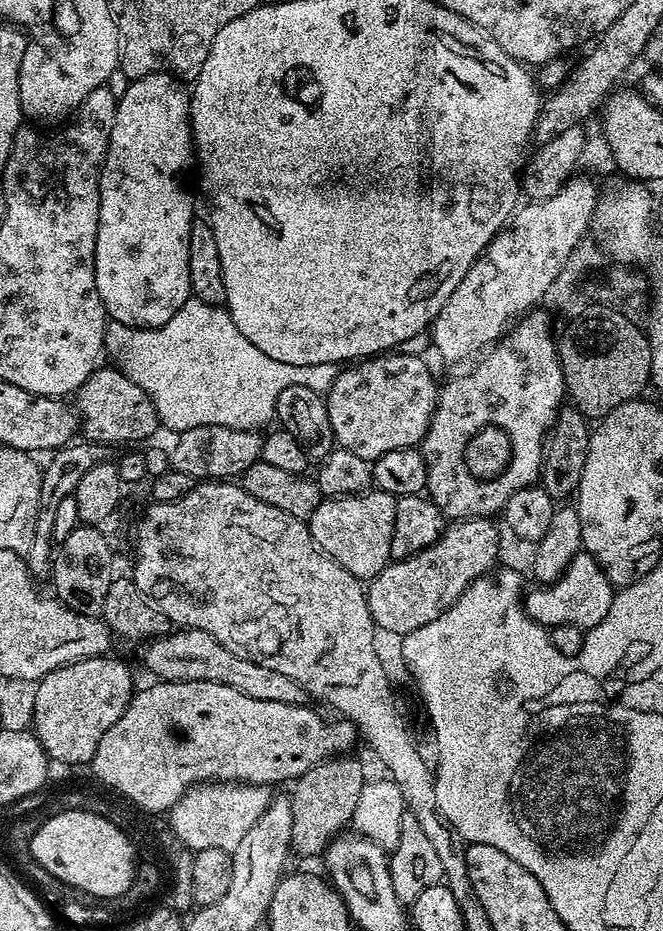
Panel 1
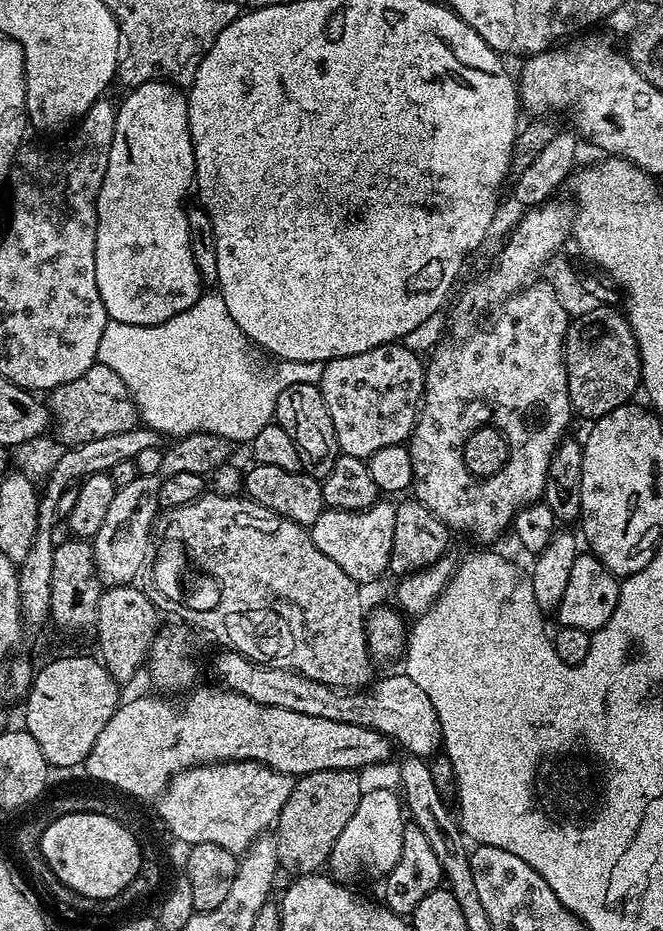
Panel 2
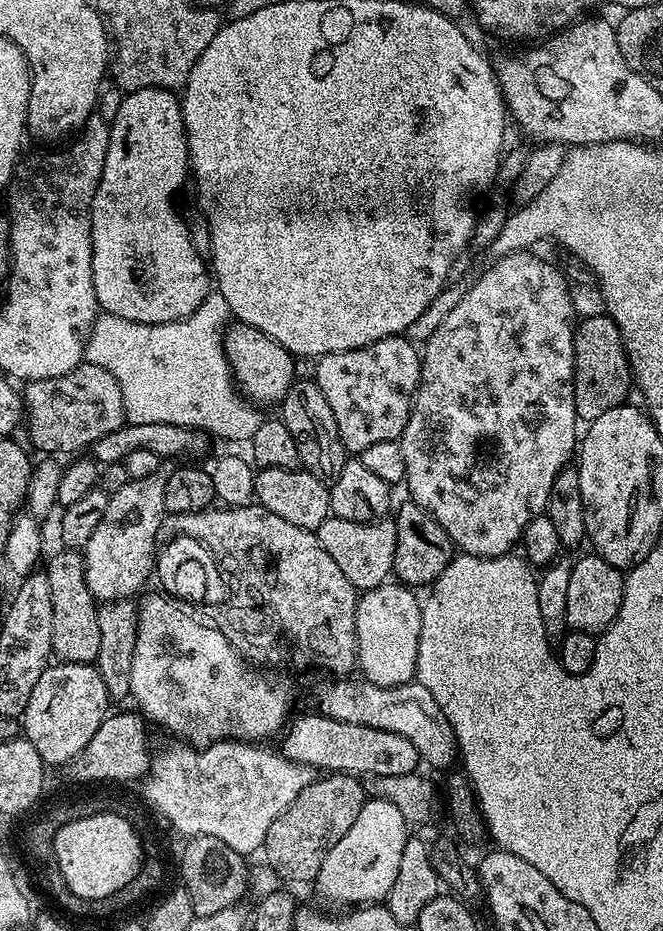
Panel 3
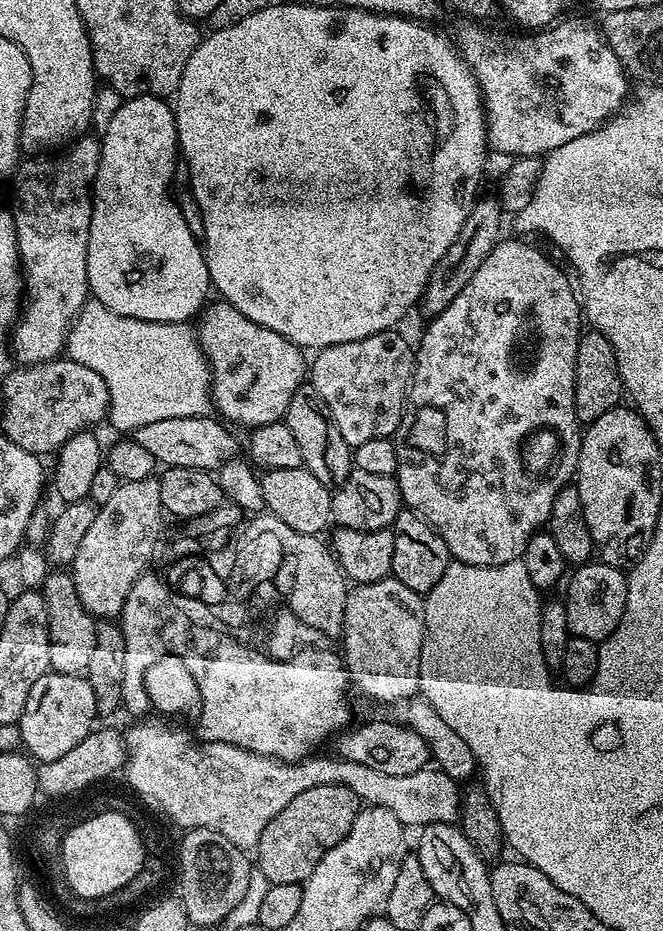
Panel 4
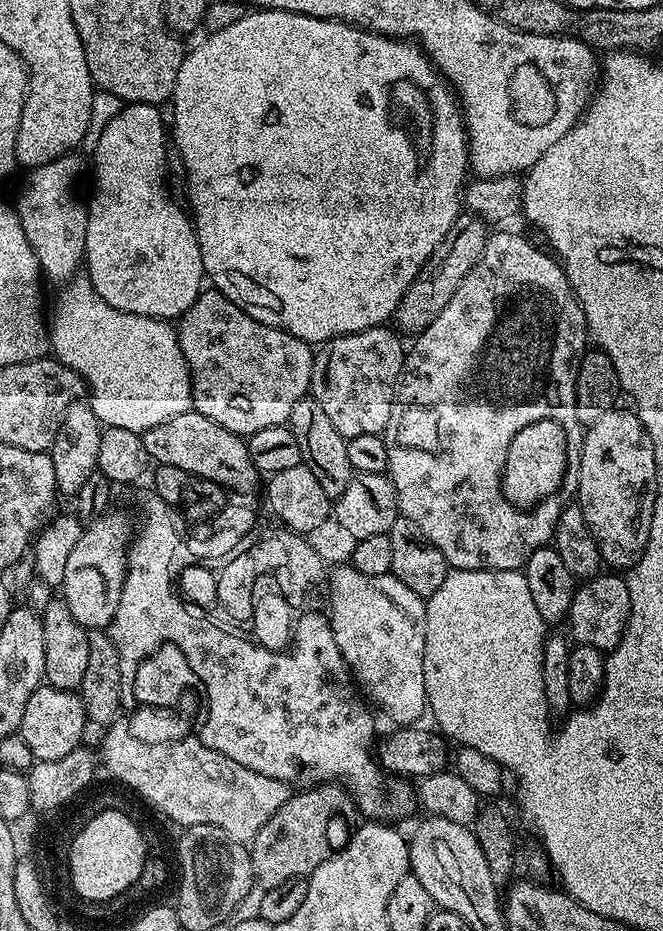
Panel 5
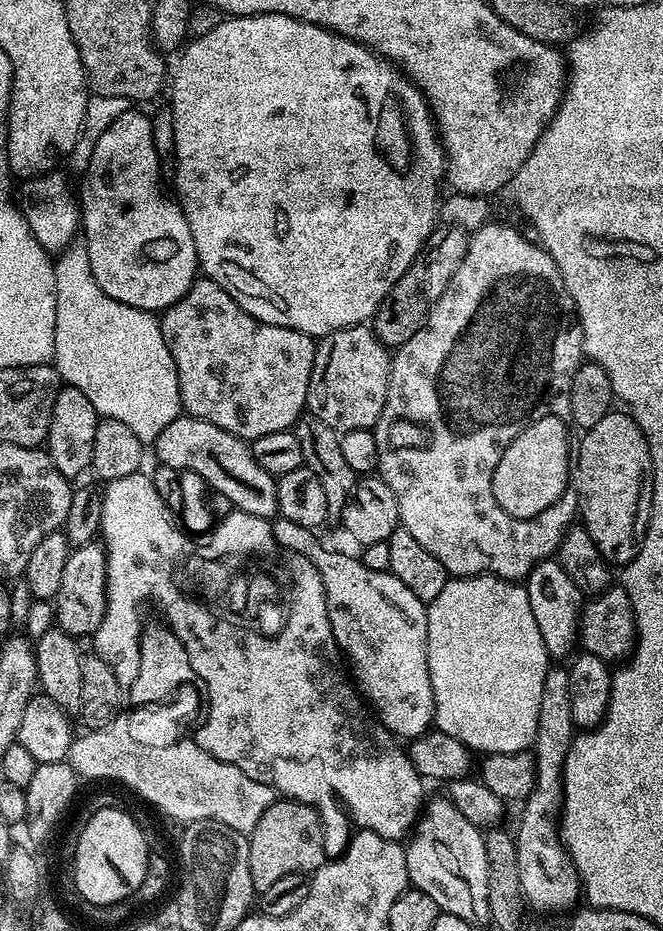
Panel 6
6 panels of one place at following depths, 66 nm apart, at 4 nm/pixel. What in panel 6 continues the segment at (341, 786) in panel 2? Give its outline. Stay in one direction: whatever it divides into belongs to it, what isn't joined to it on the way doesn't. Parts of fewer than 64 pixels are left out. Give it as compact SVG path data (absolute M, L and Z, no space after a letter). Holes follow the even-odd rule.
M287 798L273 799L271 806L258 818L248 836L250 878L257 893L266 890L278 878L299 872L311 874L326 863L323 852L323 823L311 804Z

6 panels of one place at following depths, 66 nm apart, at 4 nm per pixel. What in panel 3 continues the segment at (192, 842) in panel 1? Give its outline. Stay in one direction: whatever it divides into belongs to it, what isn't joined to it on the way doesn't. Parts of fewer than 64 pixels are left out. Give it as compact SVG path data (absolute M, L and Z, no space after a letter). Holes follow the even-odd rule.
M219 740L209 748L194 748L184 742L172 744L160 757L151 761L144 780L144 795L148 797L151 807L160 811L184 838L194 836L213 836L239 856L251 857L251 852L259 853L264 847L264 835L270 830L270 822L318 779L317 769L308 764L296 764L287 760L279 752L271 752L266 746L257 746L252 742L238 740Z

